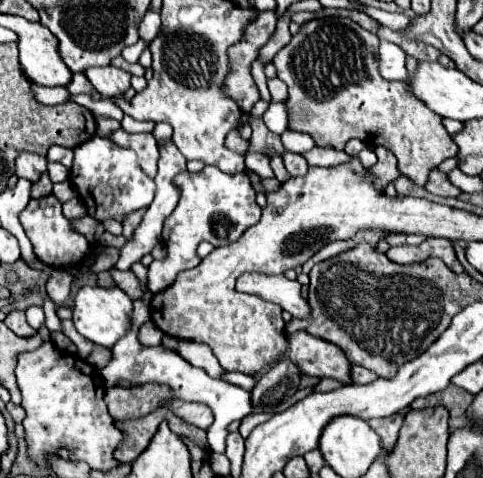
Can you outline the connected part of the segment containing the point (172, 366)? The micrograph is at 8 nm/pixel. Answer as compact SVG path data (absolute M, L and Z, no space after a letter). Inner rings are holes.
M139 300L134 301L131 329L123 337L123 341L117 341L117 345L111 349L109 363L99 371L105 385L107 387L117 387L117 385L127 383L131 387L139 387L139 385L145 385L145 383L159 383L159 385L167 385L175 399L207 405L215 415L215 423L207 431L207 441L209 441L209 447L215 453L223 453L225 451L227 425L233 423L233 421L239 421L239 419L243 419L251 413L249 391L245 391L243 387L231 385L231 383L223 383L221 379L211 379L203 369L193 367L189 361L185 361L175 349L169 349L165 345L157 345L157 347L141 345L138 339L138 330L149 317L149 306Z

